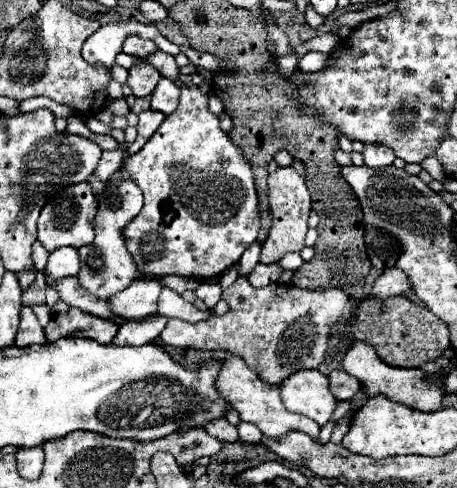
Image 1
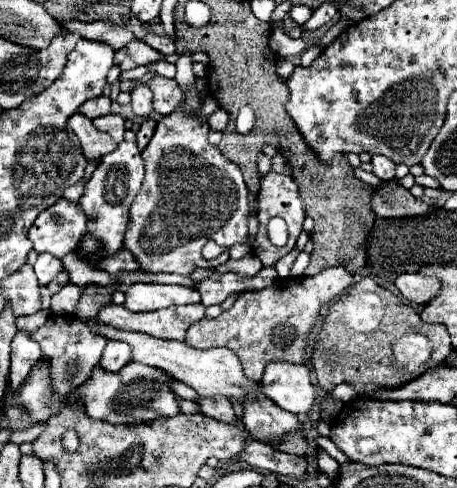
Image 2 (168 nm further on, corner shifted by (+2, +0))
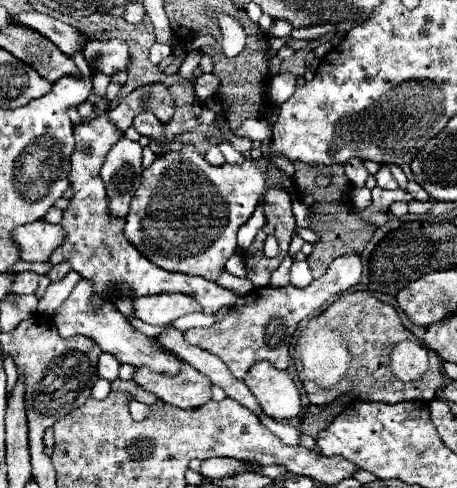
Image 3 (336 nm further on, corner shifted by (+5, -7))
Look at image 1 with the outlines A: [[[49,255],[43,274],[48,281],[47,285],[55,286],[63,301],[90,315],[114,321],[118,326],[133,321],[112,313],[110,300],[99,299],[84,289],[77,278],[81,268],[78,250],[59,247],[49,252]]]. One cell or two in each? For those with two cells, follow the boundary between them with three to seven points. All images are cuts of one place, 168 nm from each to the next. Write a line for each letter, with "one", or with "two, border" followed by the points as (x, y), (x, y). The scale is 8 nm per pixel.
A: two, border (45, 276), (50, 279), (76, 277)

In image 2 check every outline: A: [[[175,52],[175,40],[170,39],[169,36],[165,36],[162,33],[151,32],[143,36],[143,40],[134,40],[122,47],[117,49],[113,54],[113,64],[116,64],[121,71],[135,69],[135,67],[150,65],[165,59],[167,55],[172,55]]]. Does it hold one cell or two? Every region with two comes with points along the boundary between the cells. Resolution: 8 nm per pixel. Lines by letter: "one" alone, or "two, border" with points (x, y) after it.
A: two, border (142, 40), (154, 48), (165, 55)

